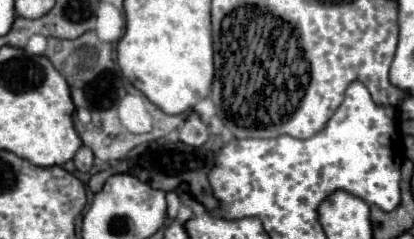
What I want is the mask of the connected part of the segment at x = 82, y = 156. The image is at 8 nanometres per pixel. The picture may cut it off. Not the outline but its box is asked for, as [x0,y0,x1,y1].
[74,146,94,172]

